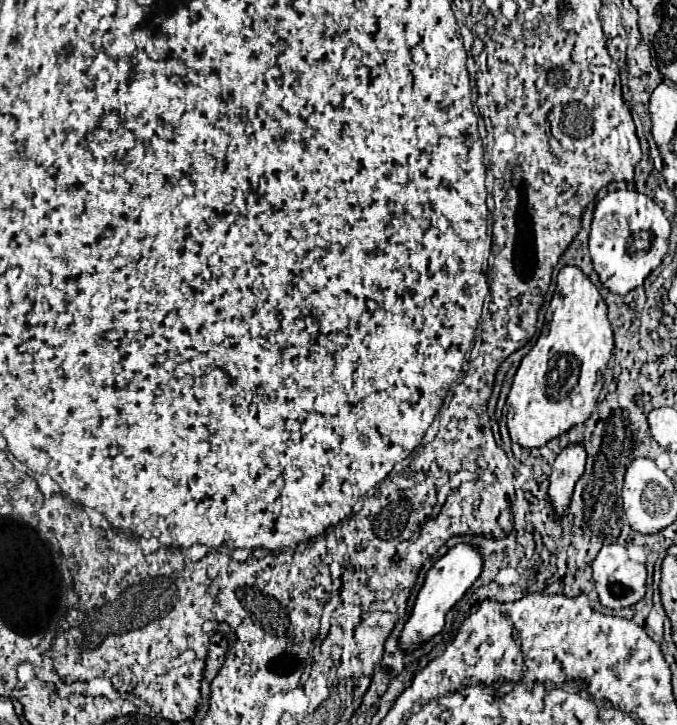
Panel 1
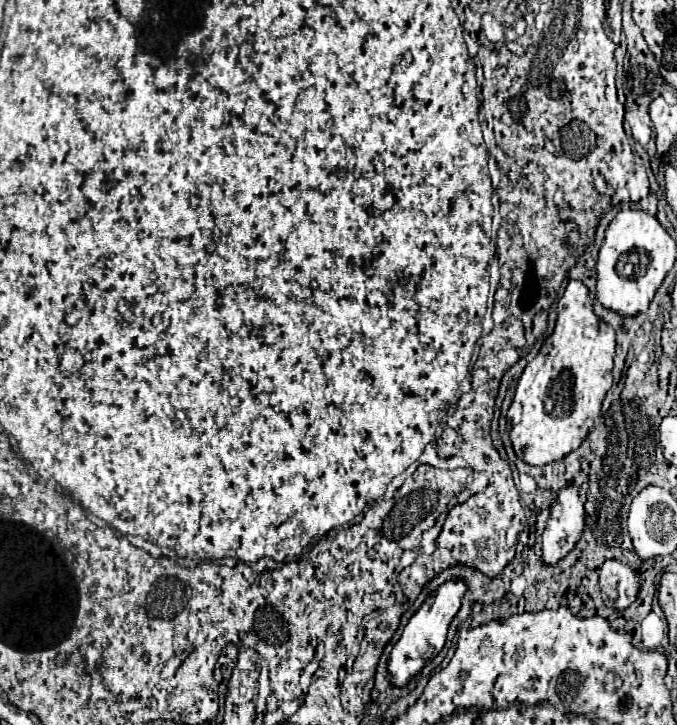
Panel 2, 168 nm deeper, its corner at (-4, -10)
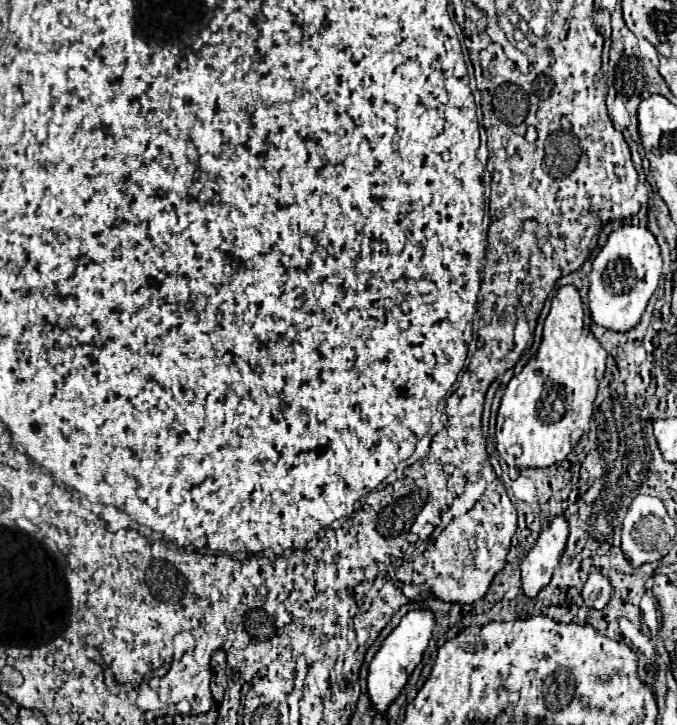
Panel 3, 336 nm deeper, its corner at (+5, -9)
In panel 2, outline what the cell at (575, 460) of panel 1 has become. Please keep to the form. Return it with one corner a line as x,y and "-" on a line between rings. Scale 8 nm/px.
566,486
564,490
560,490
558,500
552,504
550,508
550,518
546,524
546,530
542,534
542,560
548,566
558,564
580,540
584,530
584,506
578,498
578,488
576,486

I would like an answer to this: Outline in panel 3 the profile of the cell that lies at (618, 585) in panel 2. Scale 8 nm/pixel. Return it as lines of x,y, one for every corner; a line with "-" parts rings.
601,571
591,573
585,587
583,587
583,601
593,609
603,609
613,595
613,585
609,577
605,577

